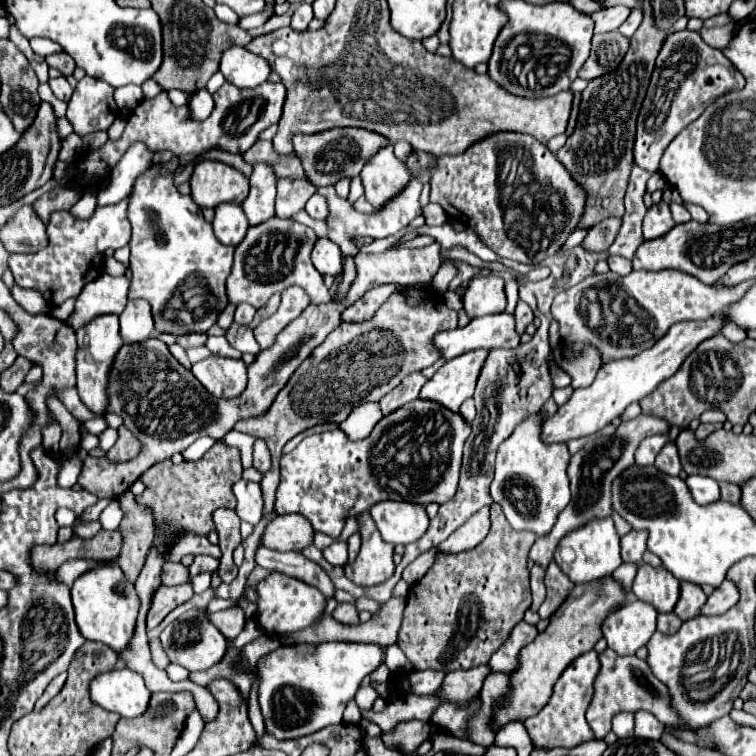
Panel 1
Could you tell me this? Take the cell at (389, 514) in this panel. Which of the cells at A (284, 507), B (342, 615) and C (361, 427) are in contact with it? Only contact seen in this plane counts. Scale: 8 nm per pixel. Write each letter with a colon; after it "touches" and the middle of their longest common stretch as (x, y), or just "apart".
A: touches (396, 500)
B: apart
C: apart

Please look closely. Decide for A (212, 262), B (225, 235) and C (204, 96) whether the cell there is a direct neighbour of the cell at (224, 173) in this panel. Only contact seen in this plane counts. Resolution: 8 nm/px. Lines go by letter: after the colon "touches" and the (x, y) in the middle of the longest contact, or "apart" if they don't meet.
A: touches (195, 202)
B: touches (226, 203)
C: apart

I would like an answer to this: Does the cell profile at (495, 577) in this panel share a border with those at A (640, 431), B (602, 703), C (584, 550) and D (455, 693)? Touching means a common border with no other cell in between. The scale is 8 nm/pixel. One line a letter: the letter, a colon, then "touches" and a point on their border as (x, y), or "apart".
A: touches (531, 546)
B: apart
C: apart
D: touches (467, 668)

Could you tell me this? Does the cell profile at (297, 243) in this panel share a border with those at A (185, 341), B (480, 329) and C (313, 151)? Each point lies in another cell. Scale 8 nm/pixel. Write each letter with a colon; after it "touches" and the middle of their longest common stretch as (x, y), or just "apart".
A: apart
B: apart
C: apart

